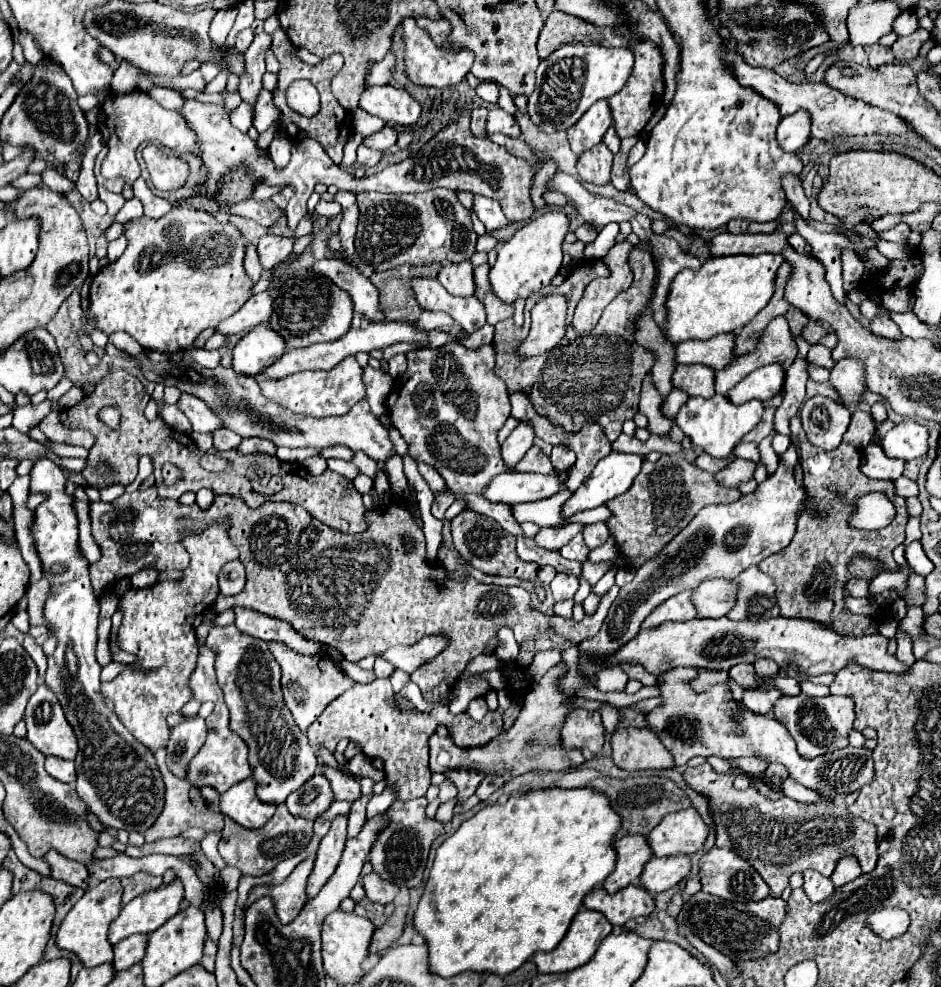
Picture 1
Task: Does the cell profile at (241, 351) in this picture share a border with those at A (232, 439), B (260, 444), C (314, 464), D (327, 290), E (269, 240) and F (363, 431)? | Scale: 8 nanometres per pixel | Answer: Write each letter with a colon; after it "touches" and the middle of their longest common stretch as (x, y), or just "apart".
A: apart
B: apart
C: apart
D: touches (280, 335)
E: apart
F: touches (243, 373)

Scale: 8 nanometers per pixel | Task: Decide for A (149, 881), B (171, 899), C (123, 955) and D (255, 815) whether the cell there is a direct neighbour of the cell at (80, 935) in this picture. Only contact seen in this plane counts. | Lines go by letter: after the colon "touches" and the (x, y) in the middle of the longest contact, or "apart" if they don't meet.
A: touches (122, 891)
B: touches (110, 924)
C: touches (112, 953)
D: apart

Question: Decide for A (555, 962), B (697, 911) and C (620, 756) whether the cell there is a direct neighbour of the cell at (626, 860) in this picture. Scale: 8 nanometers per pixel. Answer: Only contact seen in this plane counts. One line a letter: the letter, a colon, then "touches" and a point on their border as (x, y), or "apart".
A: apart
B: apart
C: apart

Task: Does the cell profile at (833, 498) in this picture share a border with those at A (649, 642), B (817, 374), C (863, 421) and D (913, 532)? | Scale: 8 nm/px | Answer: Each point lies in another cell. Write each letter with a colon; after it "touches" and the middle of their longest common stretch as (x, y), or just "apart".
A: touches (828, 625)
B: apart
C: touches (852, 445)
D: touches (905, 529)

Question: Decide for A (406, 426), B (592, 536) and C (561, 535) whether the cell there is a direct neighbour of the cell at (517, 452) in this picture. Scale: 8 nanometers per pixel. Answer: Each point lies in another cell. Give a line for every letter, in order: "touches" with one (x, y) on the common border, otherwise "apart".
A: touches (503, 458)
B: apart
C: apart

